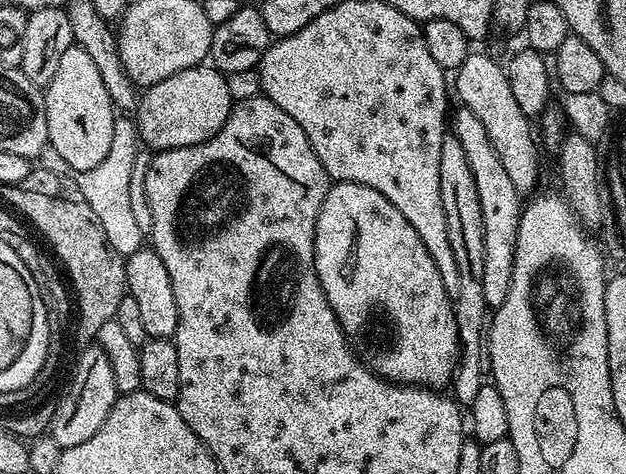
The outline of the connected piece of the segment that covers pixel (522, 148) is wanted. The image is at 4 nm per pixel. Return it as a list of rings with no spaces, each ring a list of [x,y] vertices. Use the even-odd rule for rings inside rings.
[[[467,54],[458,71],[454,72],[453,91],[459,94],[458,102],[471,110],[480,119],[481,125],[485,125],[485,133],[489,133],[489,141],[493,141],[493,149],[497,149],[497,157],[501,157],[501,165],[508,171],[520,196],[530,196],[539,183],[541,149],[536,132],[535,135],[531,132],[532,120],[521,113],[521,105],[517,105],[513,89],[509,89],[504,64],[487,55]]]

